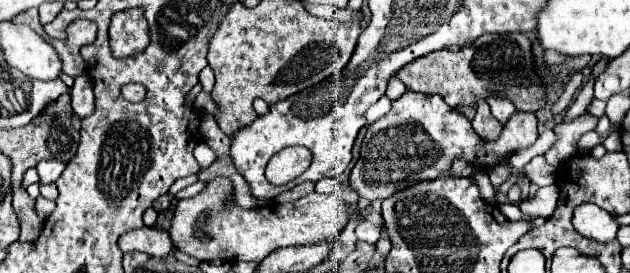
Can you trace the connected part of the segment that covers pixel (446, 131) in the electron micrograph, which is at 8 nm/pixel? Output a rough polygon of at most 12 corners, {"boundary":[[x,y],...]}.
{"boundary":[[407,90],[367,126],[349,184],[385,200],[455,158],[489,172],[533,146],[515,112],[489,142],[439,94]]}

